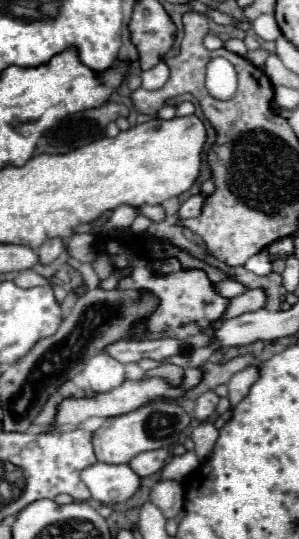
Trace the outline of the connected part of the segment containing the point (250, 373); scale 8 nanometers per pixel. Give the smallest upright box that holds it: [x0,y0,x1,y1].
[228,365,260,407]

